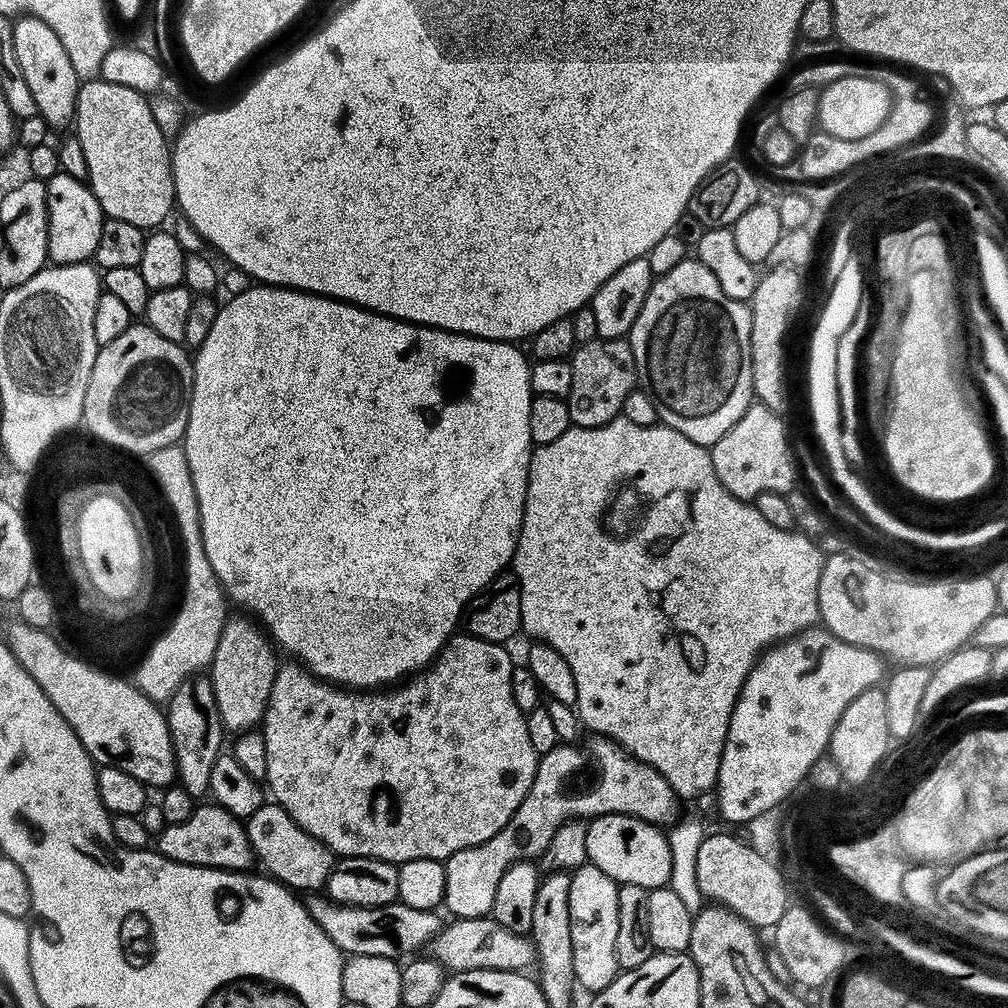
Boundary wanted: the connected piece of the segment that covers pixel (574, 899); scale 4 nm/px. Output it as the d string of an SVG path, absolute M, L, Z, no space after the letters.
M591 862L575 869L570 876L570 890L568 891L568 905L570 906L570 938L572 939L572 953L574 954L575 983L589 988L589 993L600 992L610 986L618 975L616 967L616 943L618 942L618 885L616 881L598 866Z

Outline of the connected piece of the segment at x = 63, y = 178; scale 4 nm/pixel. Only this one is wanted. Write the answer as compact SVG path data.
M59 171L46 181L48 190L48 258L53 265L91 261L98 250L98 237L105 222L98 198L85 181Z

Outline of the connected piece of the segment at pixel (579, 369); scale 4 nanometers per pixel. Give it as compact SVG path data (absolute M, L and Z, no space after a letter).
M594 339L579 345L571 357L574 382L568 395L568 409L577 428L597 428L617 419L624 411L626 398L638 384L636 356L627 339Z

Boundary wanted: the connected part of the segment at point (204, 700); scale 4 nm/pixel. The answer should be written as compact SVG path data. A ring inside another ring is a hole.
M200 674L191 682L181 684L172 699L167 701L166 719L172 749L176 755L179 787L187 790L194 798L207 797L210 770L214 770L214 762L222 754L223 748L220 747L224 744L224 736L226 737L226 729L218 714L218 702L214 702L214 686L211 679L207 675Z

